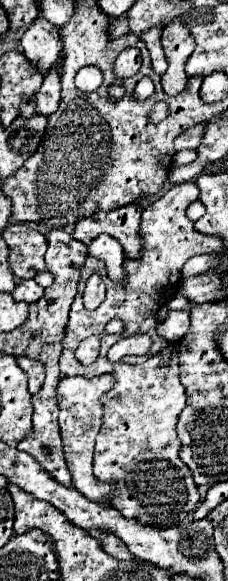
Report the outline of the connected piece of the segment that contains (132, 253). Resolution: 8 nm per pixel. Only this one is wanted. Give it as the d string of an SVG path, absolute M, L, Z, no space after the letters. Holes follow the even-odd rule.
M138 203L120 207L120 209L114 209L108 213L100 211L100 213L92 215L90 219L78 221L72 237L76 237L76 241L82 241L84 245L88 245L88 241L92 241L92 237L106 233L120 241L120 245L124 247L126 259L140 259L140 253L142 253L140 215L142 215L142 207ZM86 221L92 221L92 223L84 225Z

